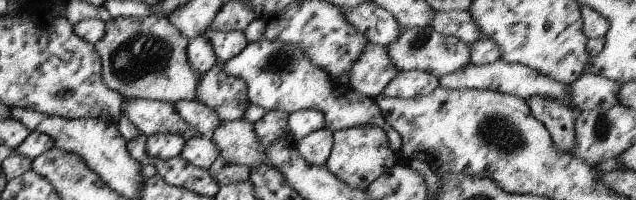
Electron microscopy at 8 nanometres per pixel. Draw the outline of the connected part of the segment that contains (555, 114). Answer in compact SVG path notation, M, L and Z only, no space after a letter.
M541 95L529 97L527 103L531 116L540 121L548 131L553 147L561 153L571 154L575 143L575 133L573 133L575 109Z

